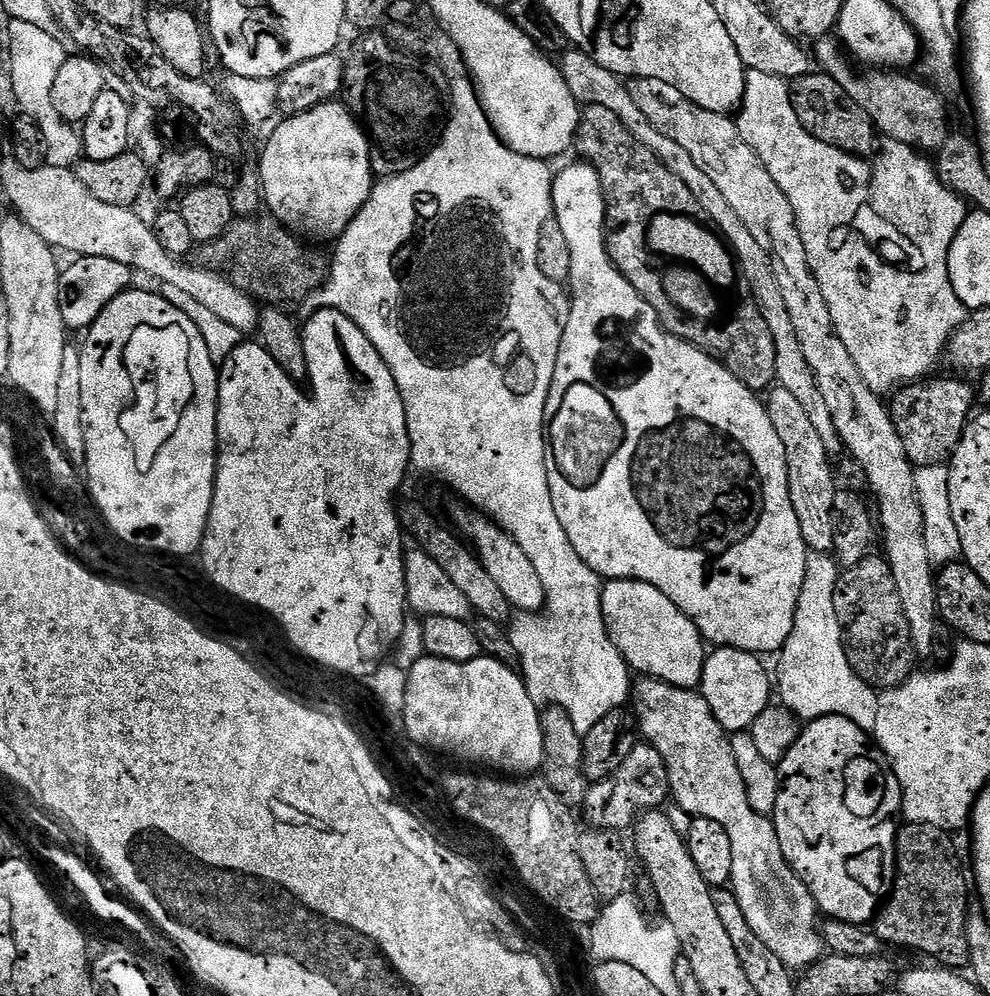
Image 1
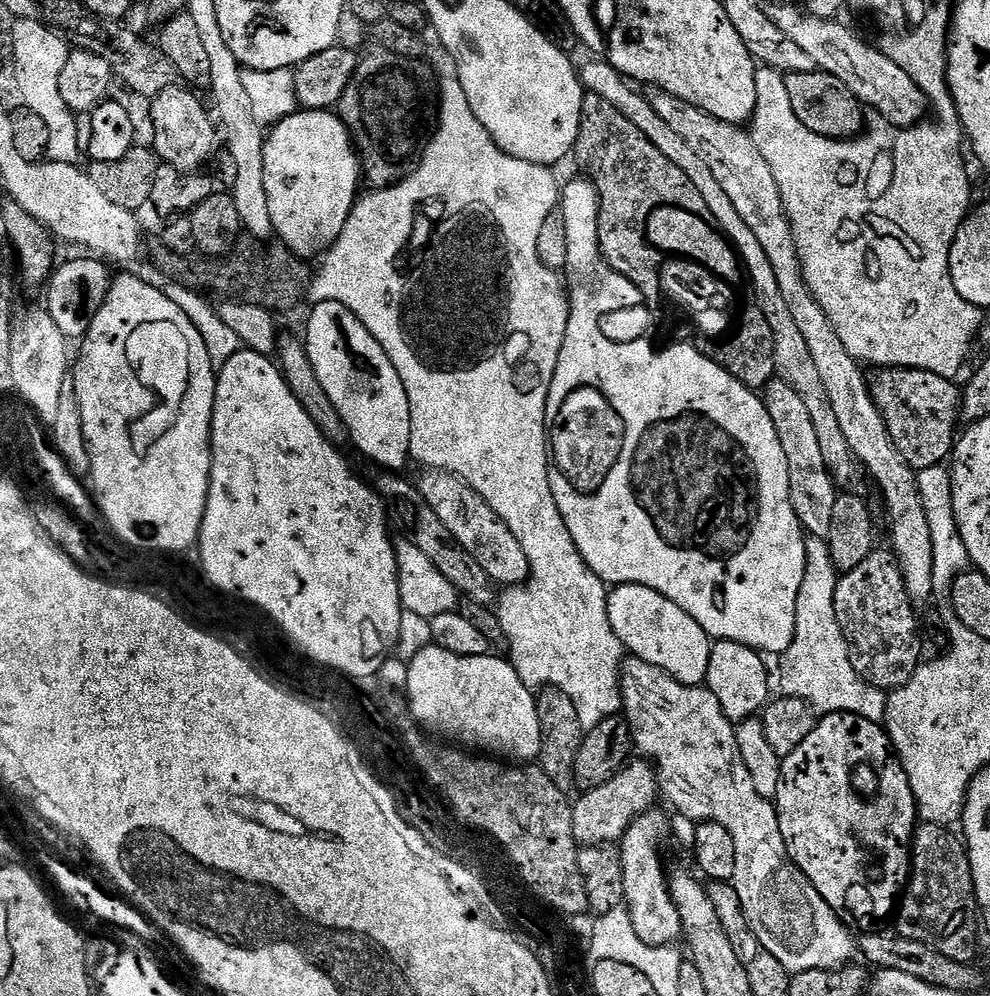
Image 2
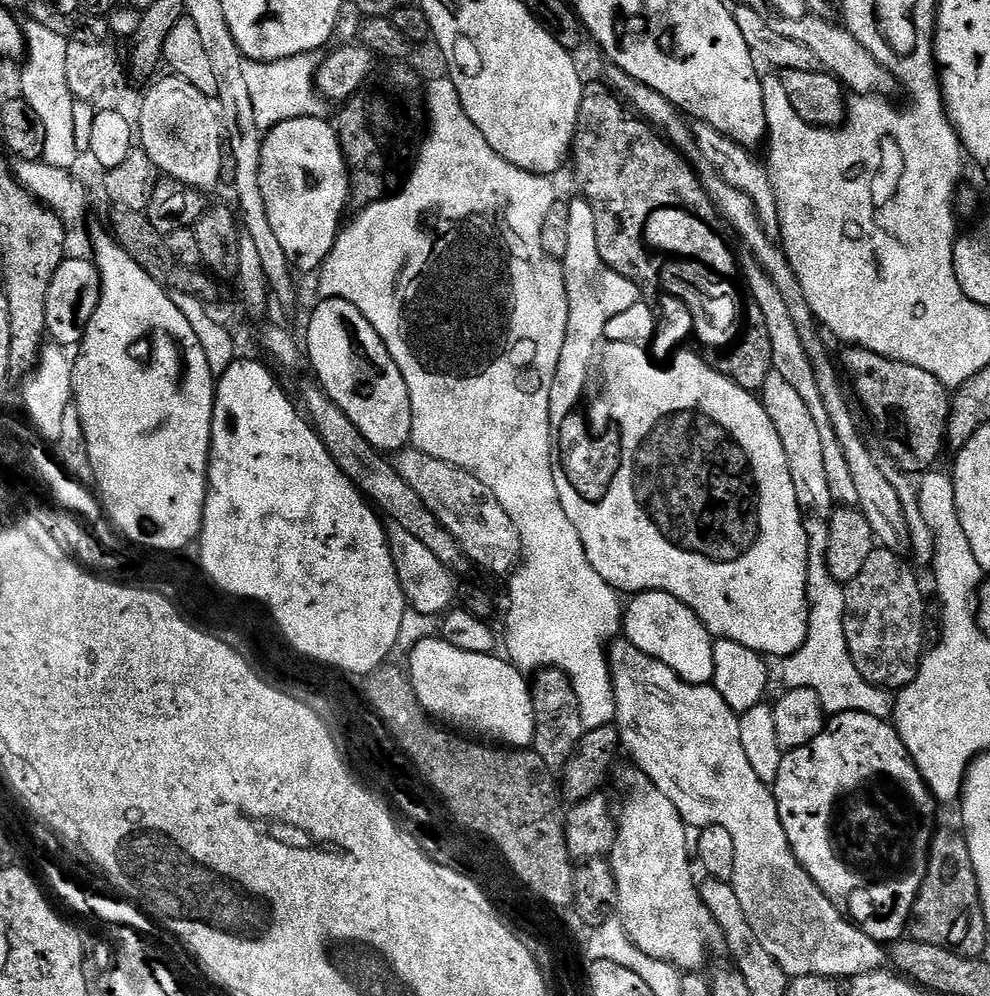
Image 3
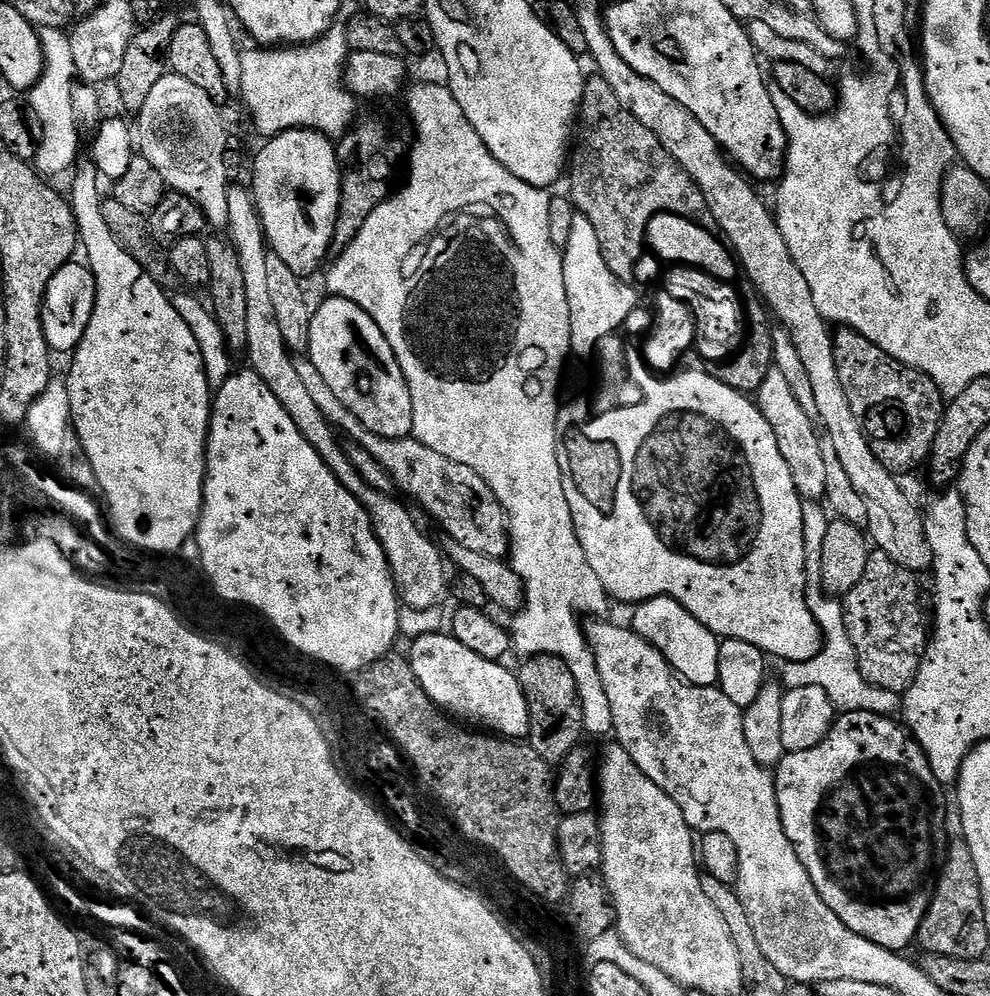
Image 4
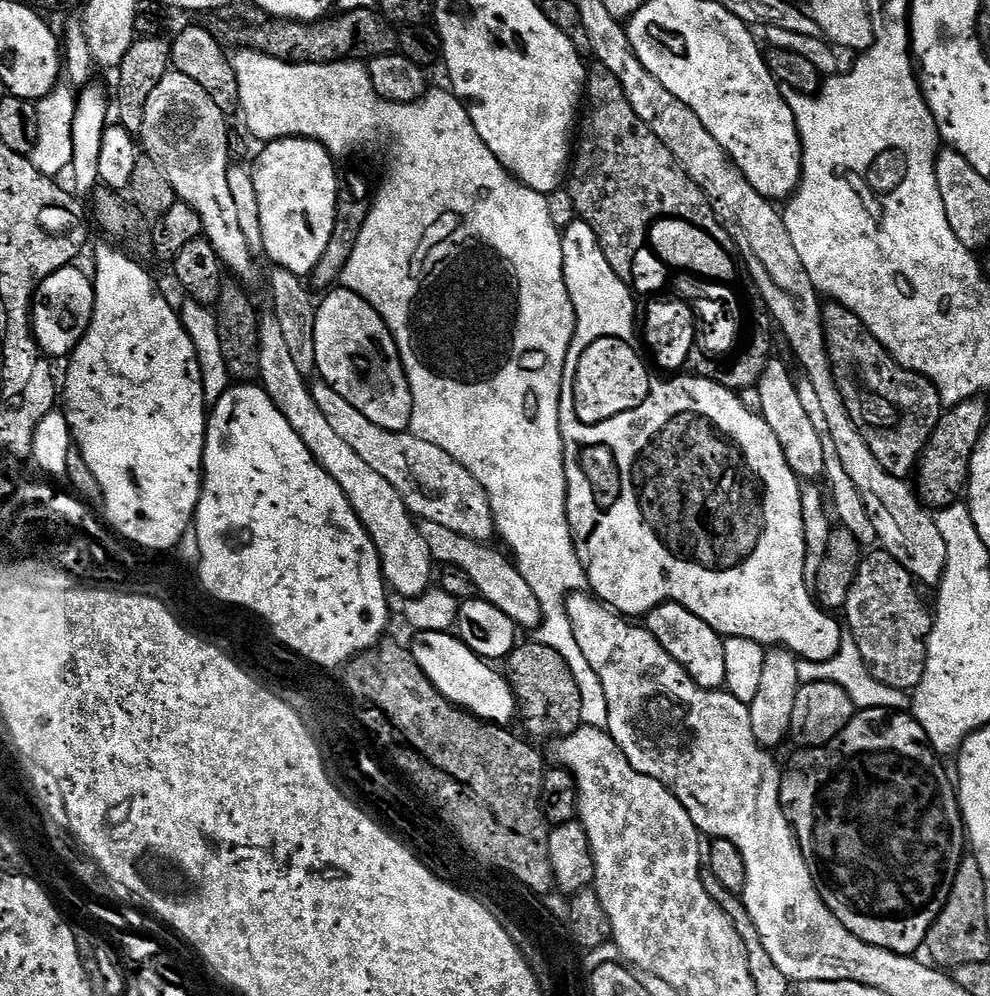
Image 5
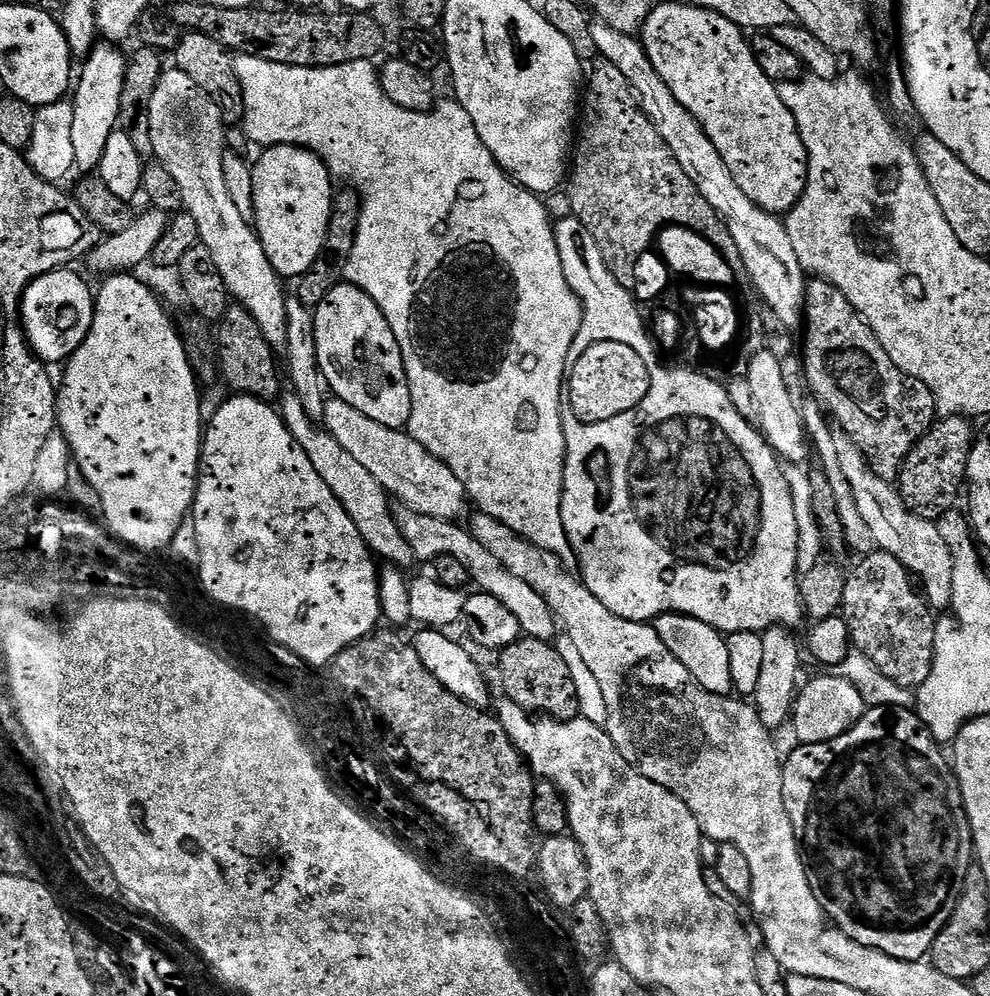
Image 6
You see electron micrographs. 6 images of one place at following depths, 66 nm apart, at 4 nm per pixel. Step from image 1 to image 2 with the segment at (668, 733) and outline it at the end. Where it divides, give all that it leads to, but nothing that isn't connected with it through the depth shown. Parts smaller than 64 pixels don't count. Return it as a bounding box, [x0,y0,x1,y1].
[620,656,858,974]

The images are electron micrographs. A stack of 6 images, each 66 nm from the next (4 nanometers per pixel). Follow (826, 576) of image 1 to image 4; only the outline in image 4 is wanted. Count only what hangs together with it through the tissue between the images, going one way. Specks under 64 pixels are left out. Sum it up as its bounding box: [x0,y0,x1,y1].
[783,500,902,716]

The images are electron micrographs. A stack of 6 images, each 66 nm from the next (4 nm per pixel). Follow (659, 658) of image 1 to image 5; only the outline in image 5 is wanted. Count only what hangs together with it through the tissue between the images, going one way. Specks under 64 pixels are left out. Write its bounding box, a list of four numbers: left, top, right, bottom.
[646,604,726,690]

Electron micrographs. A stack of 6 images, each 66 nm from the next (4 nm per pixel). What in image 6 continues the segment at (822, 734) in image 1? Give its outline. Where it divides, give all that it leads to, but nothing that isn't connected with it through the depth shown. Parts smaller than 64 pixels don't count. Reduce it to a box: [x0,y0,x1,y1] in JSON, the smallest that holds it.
[783,706,974,961]

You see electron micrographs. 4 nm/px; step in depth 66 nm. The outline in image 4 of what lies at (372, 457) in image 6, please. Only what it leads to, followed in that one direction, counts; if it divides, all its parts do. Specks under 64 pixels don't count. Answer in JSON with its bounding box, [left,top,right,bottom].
[292,354,511,559]

